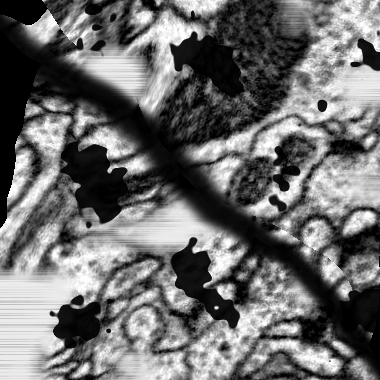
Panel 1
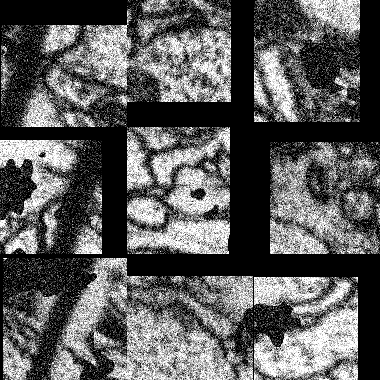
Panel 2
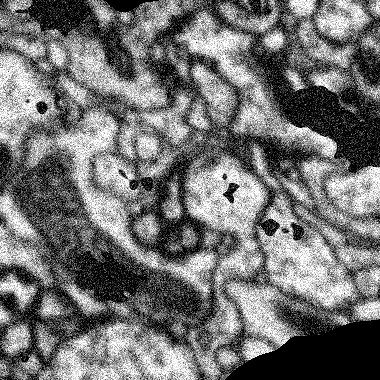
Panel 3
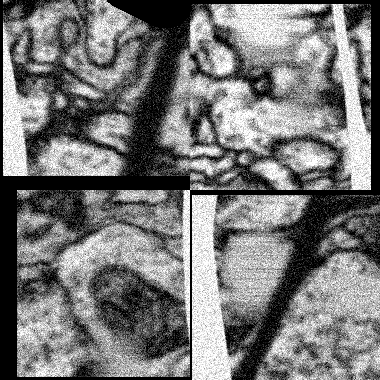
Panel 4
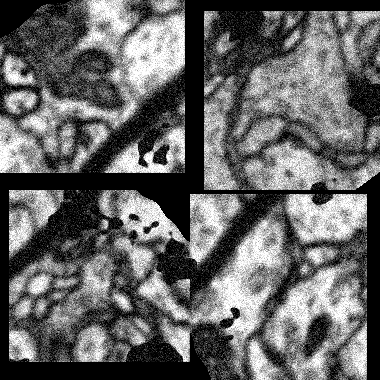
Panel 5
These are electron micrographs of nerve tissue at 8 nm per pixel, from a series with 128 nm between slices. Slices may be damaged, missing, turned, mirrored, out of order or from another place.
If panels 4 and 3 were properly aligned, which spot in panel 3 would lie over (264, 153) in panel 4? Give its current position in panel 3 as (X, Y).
(195, 74)

